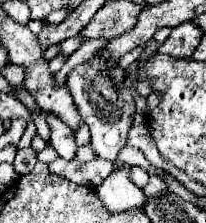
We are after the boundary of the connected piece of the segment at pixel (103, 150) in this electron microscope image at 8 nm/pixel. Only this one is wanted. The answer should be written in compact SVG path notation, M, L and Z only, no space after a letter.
M97 53L91 61L79 65L77 69L73 69L67 75L67 87L73 95L73 101L81 113L83 121L91 129L93 151L97 153L97 157L113 161L117 157L117 153L125 147L127 133L131 129L131 115L135 113L135 101L133 101L133 95L129 93L129 83L123 85L121 93L117 93L117 89L109 81L109 71L101 73L101 67L103 65L101 65L99 53Z

